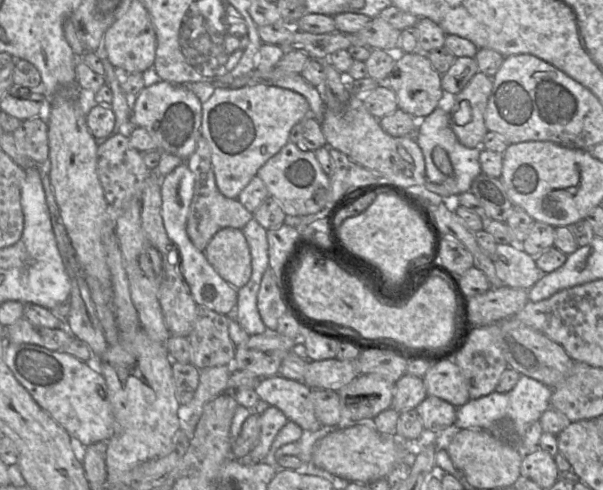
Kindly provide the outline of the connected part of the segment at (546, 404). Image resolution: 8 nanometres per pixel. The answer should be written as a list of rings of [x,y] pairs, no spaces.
[[[521,375],[516,385],[506,393],[493,391],[478,399],[470,399],[457,408],[455,429],[485,429],[496,436],[495,422],[507,418],[514,425],[515,433],[519,438],[525,434],[529,424],[539,420],[541,415],[550,408],[552,391],[547,385],[525,375]]]

